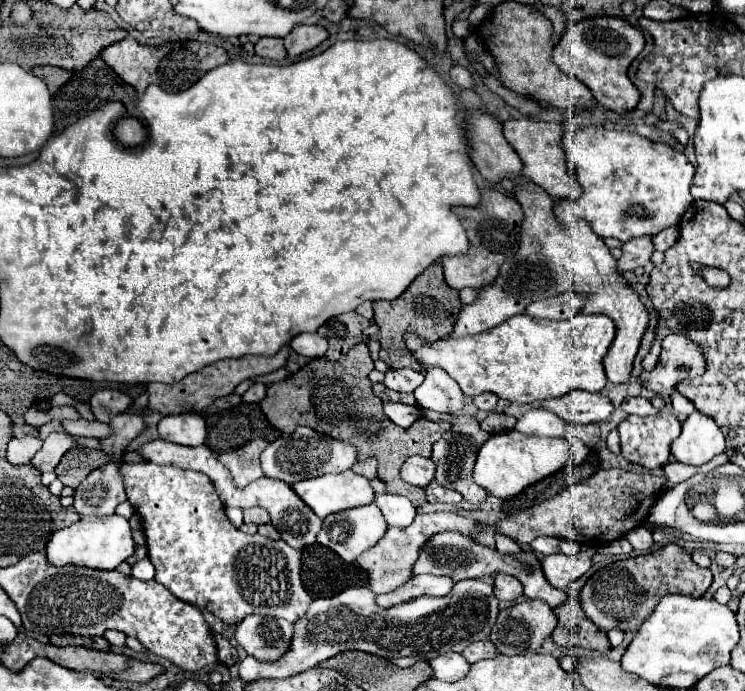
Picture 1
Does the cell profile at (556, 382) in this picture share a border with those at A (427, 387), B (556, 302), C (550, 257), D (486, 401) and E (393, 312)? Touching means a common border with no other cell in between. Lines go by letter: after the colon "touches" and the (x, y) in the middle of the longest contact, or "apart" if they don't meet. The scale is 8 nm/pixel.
A: touches (449, 376)
B: touches (548, 318)
C: touches (611, 341)
D: touches (489, 392)
E: touches (422, 341)

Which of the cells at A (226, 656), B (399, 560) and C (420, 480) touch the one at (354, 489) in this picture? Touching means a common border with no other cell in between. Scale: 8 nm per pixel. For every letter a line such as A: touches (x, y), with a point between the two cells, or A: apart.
A: apart
B: apart
C: apart

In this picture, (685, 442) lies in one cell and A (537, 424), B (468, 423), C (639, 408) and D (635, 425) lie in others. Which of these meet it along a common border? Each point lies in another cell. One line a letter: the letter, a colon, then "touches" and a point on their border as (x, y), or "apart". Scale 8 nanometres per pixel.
A: apart
B: apart
C: apart
D: touches (675, 438)

